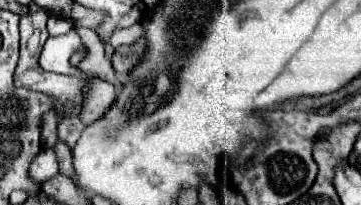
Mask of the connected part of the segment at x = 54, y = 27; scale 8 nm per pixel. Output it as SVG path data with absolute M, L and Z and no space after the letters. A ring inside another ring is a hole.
M49 16L49 22L47 22L47 32L49 32L49 36L67 34L71 28L73 28L73 22L71 22L71 20L59 18L59 16Z

